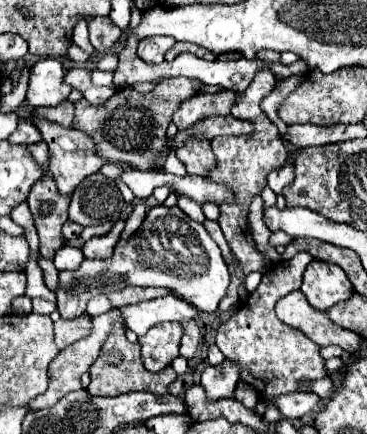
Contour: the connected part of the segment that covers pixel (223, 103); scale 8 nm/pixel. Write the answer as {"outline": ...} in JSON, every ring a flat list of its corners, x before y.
{"outline":[[224,90,216,94,198,94,182,102,180,110,174,114,174,124,178,130,188,130,196,122,208,116,228,116,230,108,242,98,242,92]]}

